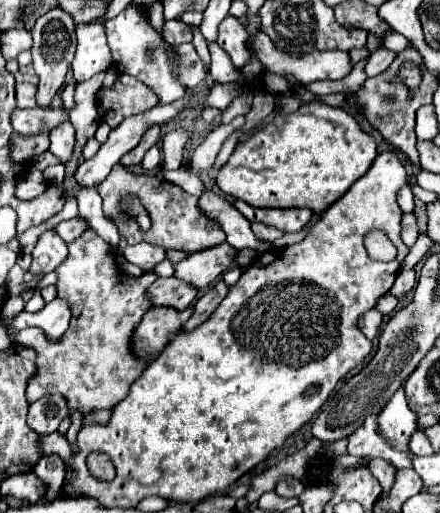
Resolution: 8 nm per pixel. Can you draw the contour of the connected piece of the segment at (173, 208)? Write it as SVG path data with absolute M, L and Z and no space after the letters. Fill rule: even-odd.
M118 163L110 171L110 175L98 185L98 193L104 199L104 217L116 223L118 233L130 245L148 241L148 243L160 243L166 249L180 249L180 251L194 253L194 251L202 251L202 249L208 249L208 247L214 247L222 241L226 241L226 235L220 231L220 227L216 227L216 223L212 223L210 219L200 215L200 211L196 207L196 197L188 195L178 185L168 183L166 179L152 177L152 175L134 175L134 173L130 173L130 169L126 169L124 165ZM124 197L140 199L142 207L148 211L150 221L152 221L152 227L148 231L140 231L140 227L136 225L136 219L132 219L130 213L122 207Z

